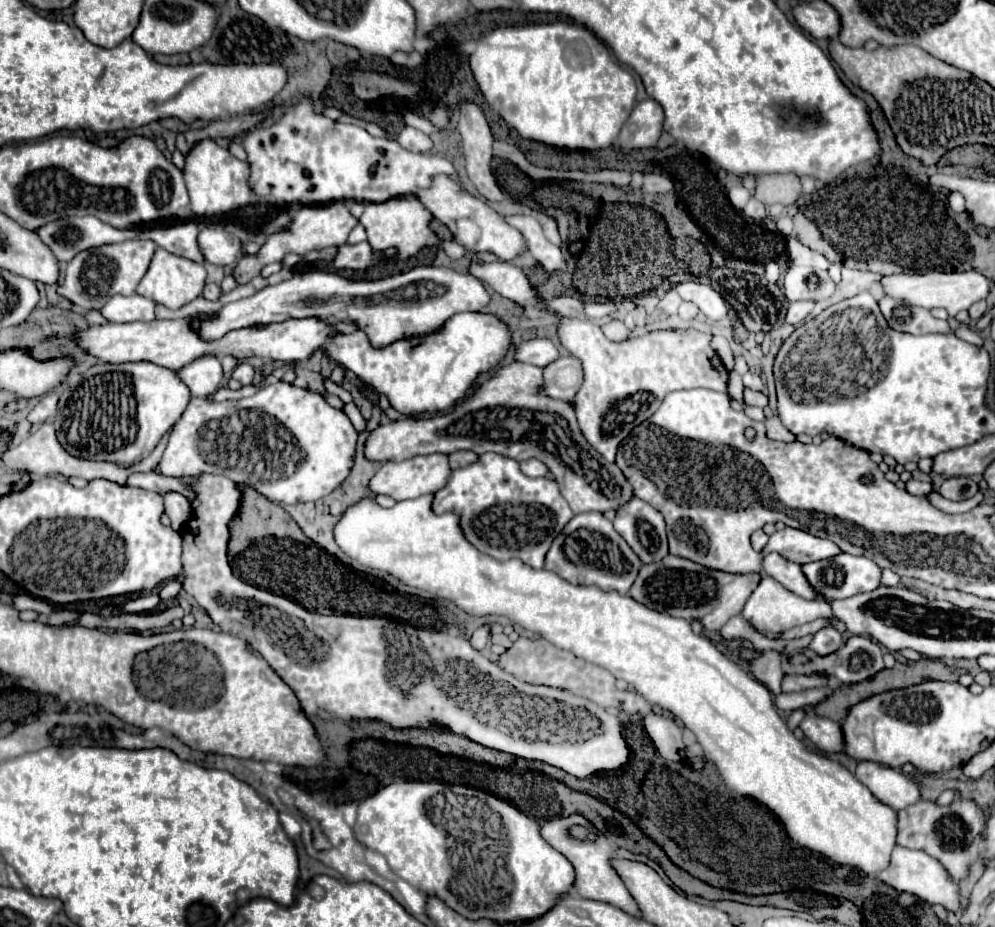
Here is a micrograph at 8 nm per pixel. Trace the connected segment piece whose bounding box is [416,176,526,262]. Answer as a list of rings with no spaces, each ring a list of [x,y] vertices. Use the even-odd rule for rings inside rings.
[[[436,176],[434,182],[432,182],[432,188],[420,190],[416,196],[434,214],[436,220],[440,220],[442,224],[446,224],[452,230],[454,240],[458,244],[462,244],[464,248],[468,248],[470,252],[492,252],[492,254],[496,254],[504,262],[510,262],[510,260],[514,260],[514,258],[518,258],[518,256],[522,256],[526,252],[524,236],[514,226],[510,226],[488,204],[484,204],[482,200],[478,200],[478,198],[470,196],[466,190],[462,190],[448,176]],[[466,218],[476,228],[474,230],[474,236],[470,236],[472,234],[470,230],[468,230],[468,236],[466,236],[466,228],[462,230],[462,224],[466,224]]]

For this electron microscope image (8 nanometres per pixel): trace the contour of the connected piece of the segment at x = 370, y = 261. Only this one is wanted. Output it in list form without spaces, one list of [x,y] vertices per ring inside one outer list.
[[[360,242],[356,246],[342,244],[338,246],[338,254],[334,258],[336,268],[352,268],[352,270],[366,270],[370,266],[378,264],[378,258],[382,256],[392,256],[394,250],[384,250],[384,252],[374,252],[368,242]]]

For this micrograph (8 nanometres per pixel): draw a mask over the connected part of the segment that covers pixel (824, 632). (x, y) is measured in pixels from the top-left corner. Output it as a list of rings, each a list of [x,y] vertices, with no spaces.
[[[830,626],[816,632],[812,642],[810,642],[810,648],[820,656],[836,652],[840,646],[842,646],[842,636],[840,636],[840,632],[836,628],[830,628]]]

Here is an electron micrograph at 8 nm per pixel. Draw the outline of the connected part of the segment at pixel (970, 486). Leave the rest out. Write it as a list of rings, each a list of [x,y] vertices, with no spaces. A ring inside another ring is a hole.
[[[946,478],[940,486],[940,494],[948,500],[968,500],[978,492],[978,484],[970,478]]]

